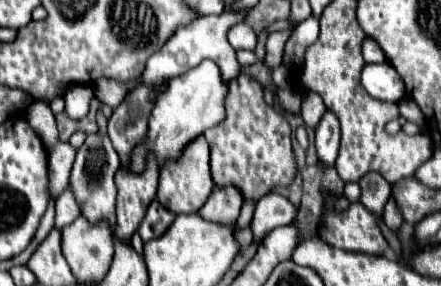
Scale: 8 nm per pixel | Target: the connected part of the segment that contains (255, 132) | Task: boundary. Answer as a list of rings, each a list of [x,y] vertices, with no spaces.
[[[241,73],[229,83],[225,97],[225,119],[205,133],[211,147],[211,177],[217,187],[237,185],[245,199],[259,199],[275,185],[287,185],[295,177],[295,155],[291,149],[291,127],[281,113],[267,107],[263,87],[257,79]]]

